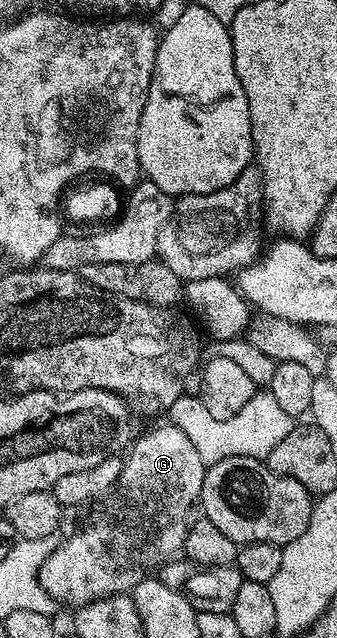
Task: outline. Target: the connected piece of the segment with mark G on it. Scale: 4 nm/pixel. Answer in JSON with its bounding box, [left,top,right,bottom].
[40,425,208,609]

